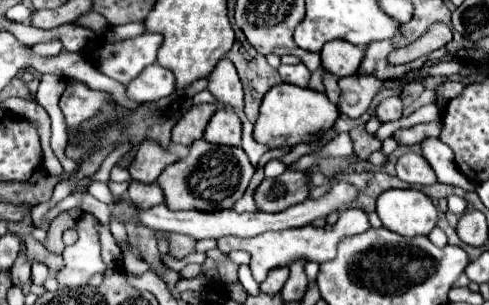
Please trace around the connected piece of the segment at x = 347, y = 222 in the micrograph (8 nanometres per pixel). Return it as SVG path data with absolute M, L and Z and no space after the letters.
M344 210L338 218L336 224L326 224L324 228L314 228L314 226L302 226L302 228L286 228L286 230L268 230L264 234L258 234L254 238L238 238L238 236L222 236L218 238L218 250L228 254L230 250L246 250L252 260L250 260L250 270L256 282L262 282L270 270L280 268L280 266L290 266L296 260L306 260L306 262L328 262L336 256L336 248L340 240L346 236L354 236L360 232L366 232L370 228L370 222L366 218L364 210Z

